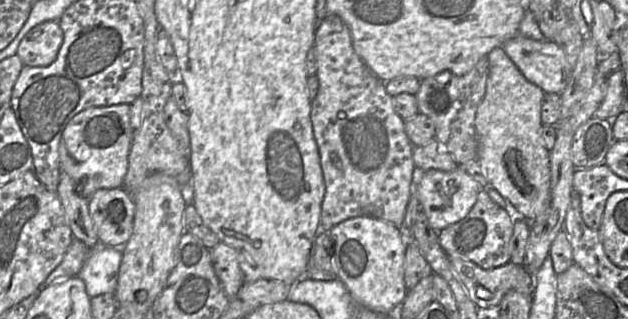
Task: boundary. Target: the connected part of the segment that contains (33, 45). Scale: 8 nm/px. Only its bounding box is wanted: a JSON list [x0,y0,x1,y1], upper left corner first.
[17,21,63,67]

